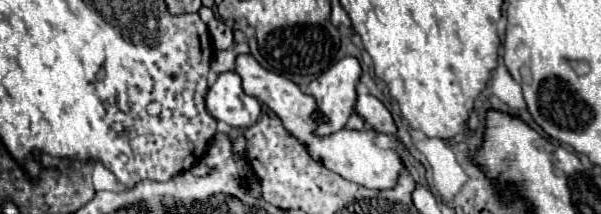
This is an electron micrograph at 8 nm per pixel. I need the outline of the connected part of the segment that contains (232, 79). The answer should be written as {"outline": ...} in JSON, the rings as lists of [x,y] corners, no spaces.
{"outline":[[[226,72],[218,74],[216,82],[208,88],[206,110],[232,128],[248,128],[260,116],[260,102],[242,90],[238,74]]]}

